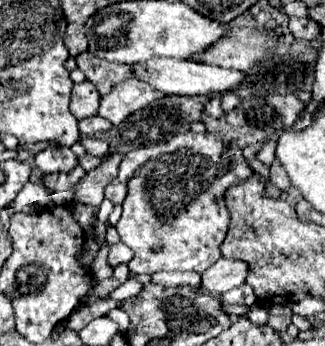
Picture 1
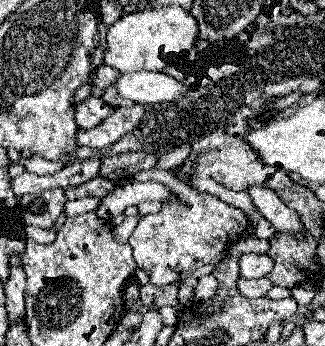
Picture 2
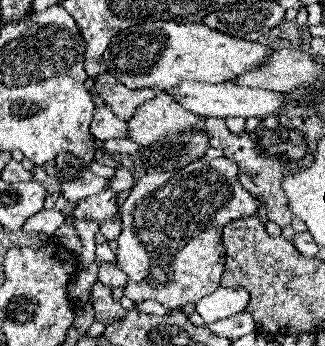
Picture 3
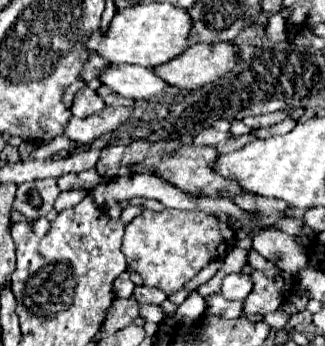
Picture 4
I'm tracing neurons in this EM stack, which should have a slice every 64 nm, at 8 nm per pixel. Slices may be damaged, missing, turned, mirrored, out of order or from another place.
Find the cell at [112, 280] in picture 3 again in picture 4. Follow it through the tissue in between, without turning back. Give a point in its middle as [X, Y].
[145, 294]

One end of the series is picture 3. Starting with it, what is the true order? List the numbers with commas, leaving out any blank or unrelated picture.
3, 1, 2, 4

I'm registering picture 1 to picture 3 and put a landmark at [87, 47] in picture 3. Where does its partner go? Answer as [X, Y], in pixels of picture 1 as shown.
[67, 26]

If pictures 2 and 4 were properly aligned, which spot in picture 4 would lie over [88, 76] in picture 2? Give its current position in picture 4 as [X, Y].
[91, 69]

